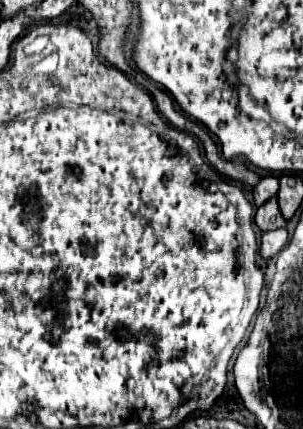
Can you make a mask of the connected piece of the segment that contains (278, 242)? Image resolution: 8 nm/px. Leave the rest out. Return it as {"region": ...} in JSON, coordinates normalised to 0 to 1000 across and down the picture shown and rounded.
{"region":[[[927,531],[927,536],[894,536],[888,545],[868,545],[855,592],[861,592],[861,601],[888,606],[888,601],[901,601],[908,592],[921,592],[941,569],[947,569],[947,536],[941,536],[941,531]]]}

